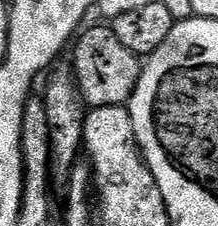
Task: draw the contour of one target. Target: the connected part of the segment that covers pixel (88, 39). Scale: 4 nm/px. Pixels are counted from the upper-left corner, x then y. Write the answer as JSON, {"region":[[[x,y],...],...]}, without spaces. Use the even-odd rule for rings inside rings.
{"region":[[[106,24],[99,25],[96,29],[86,29],[78,34],[74,42],[75,50],[74,45],[70,50],[72,61],[69,65],[73,70],[75,83],[79,86],[79,94],[91,109],[126,106],[139,82],[140,58],[129,51],[129,47],[124,47],[121,39],[117,39],[117,35]]]}

